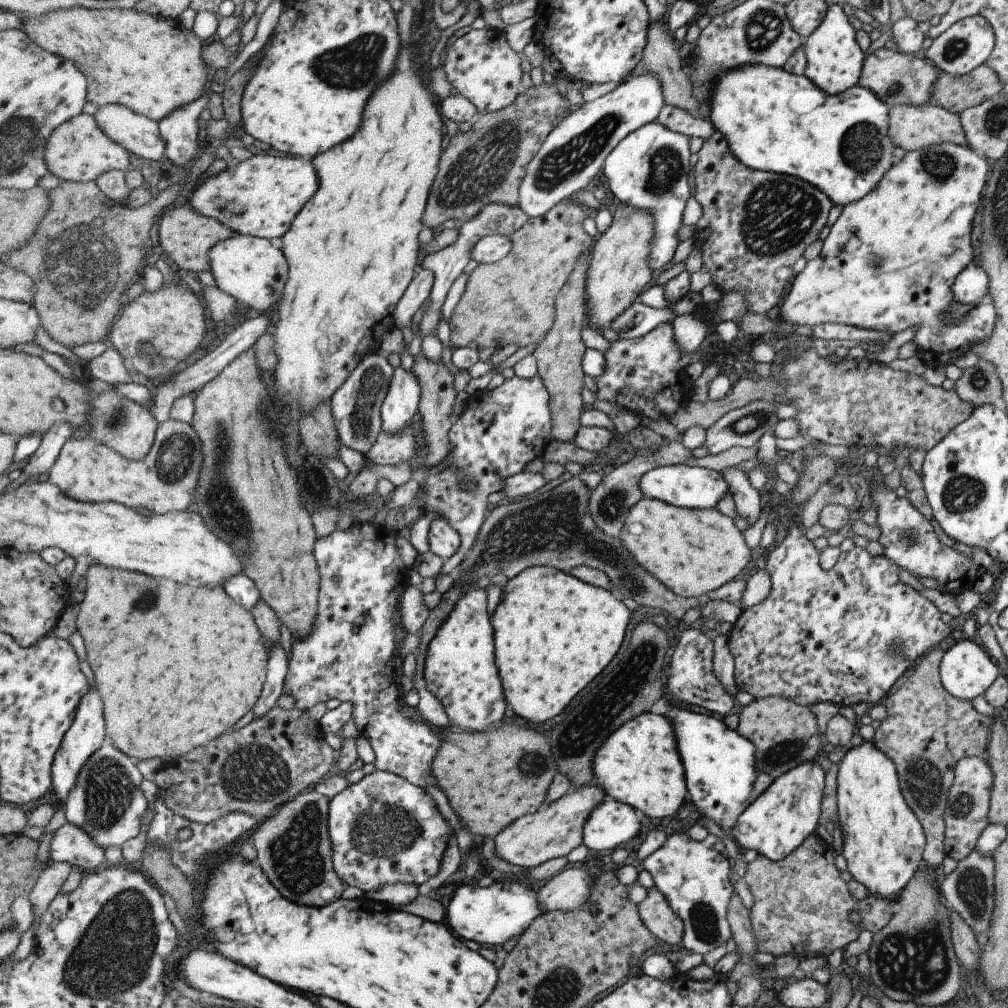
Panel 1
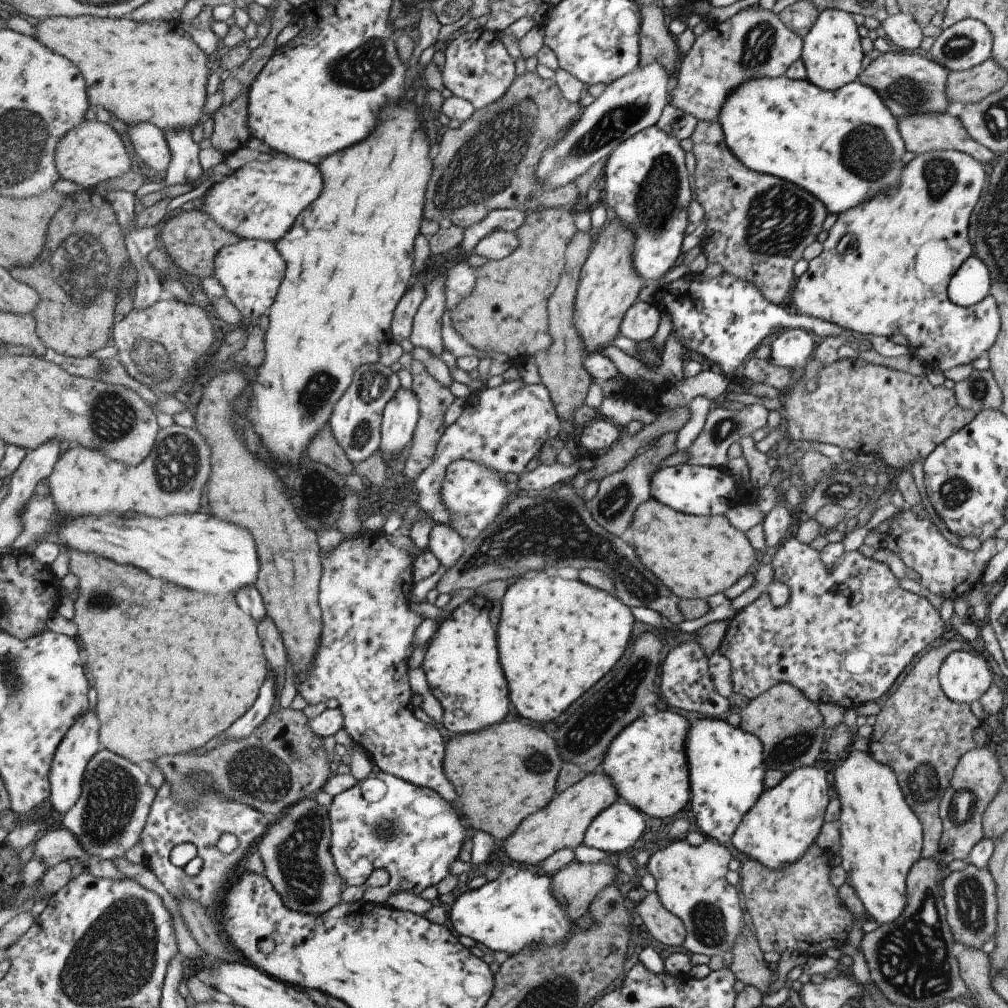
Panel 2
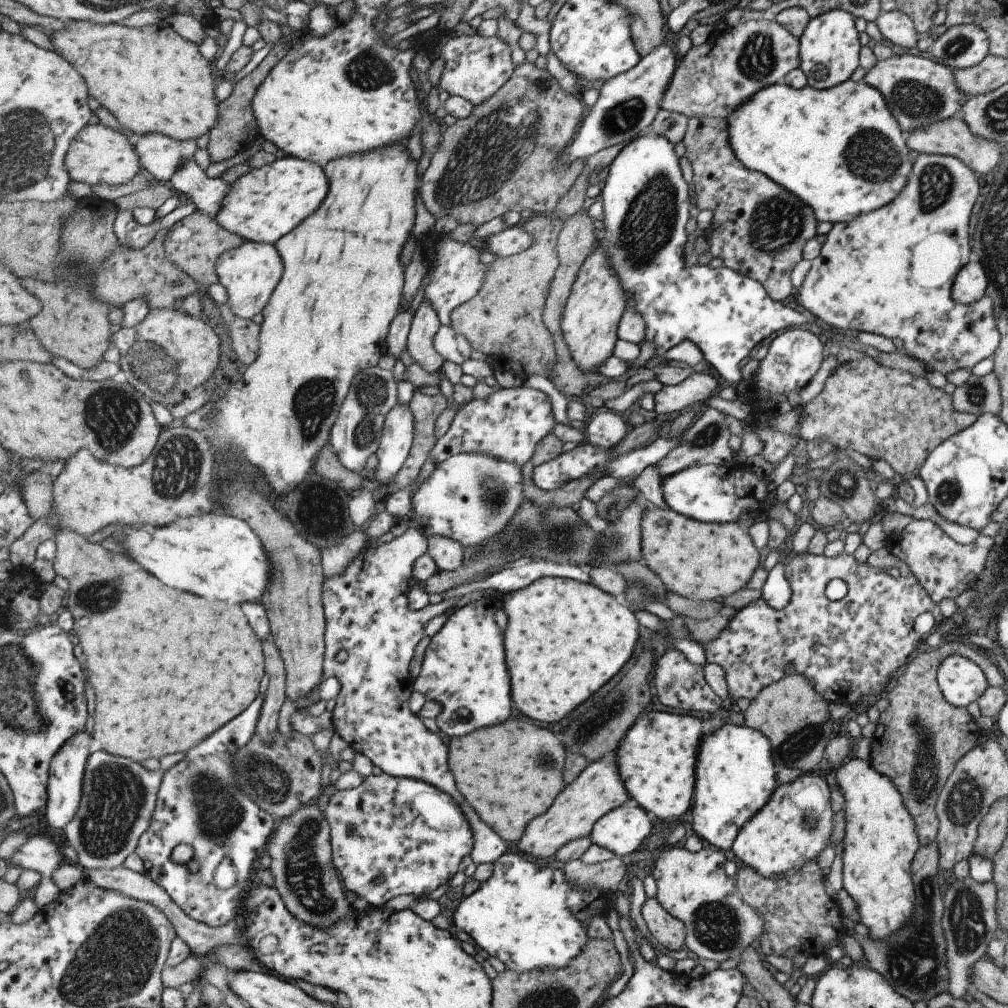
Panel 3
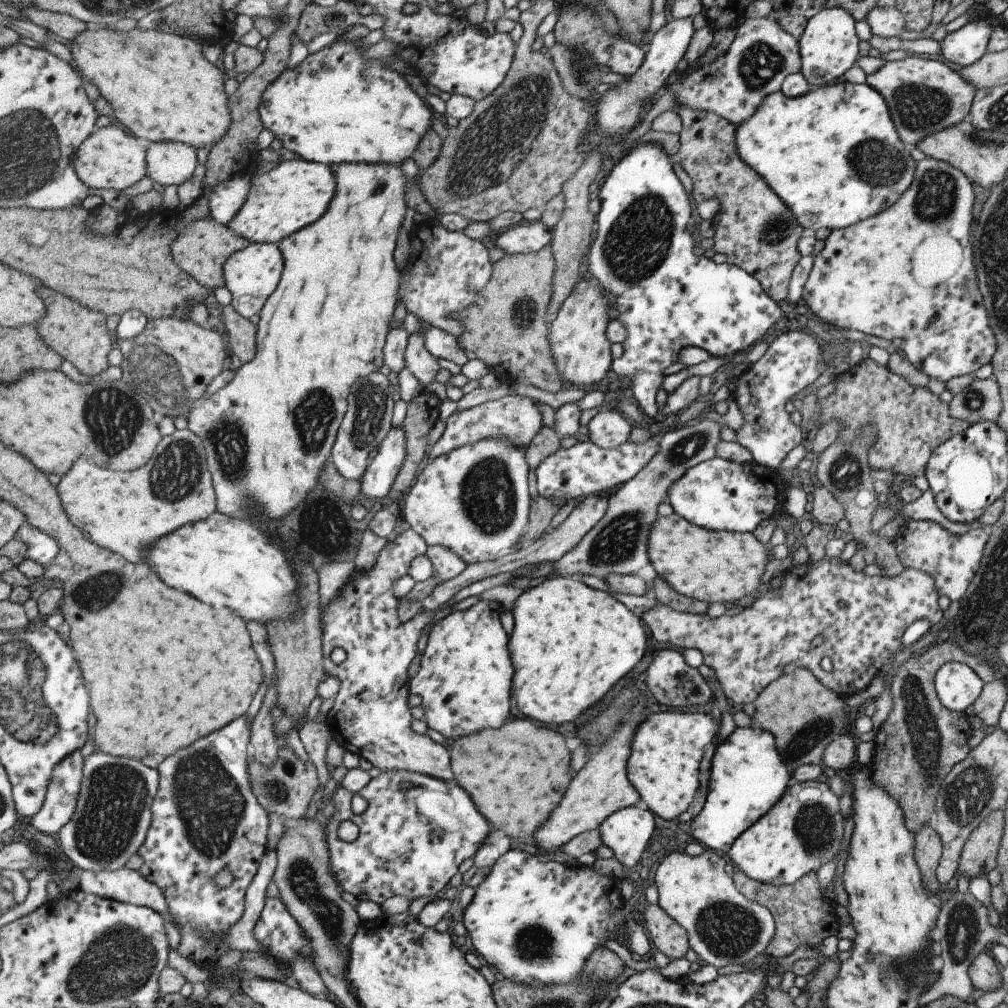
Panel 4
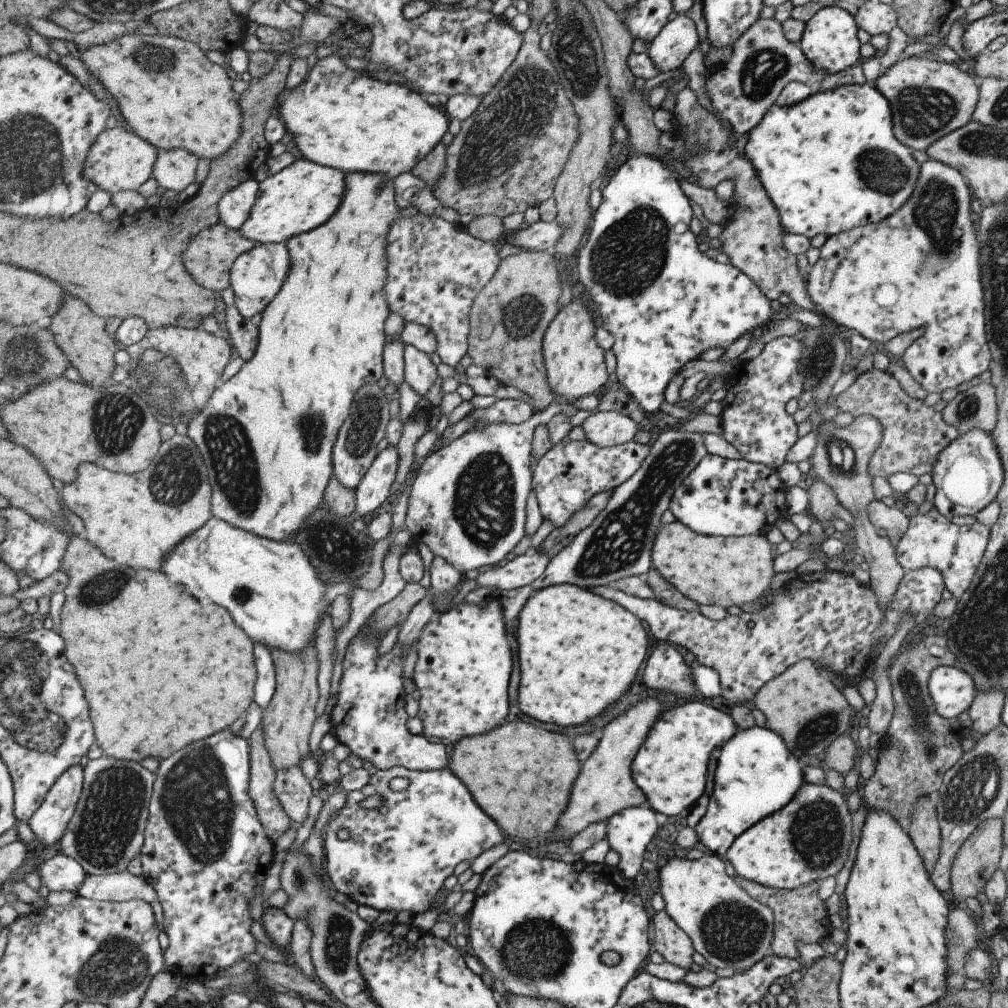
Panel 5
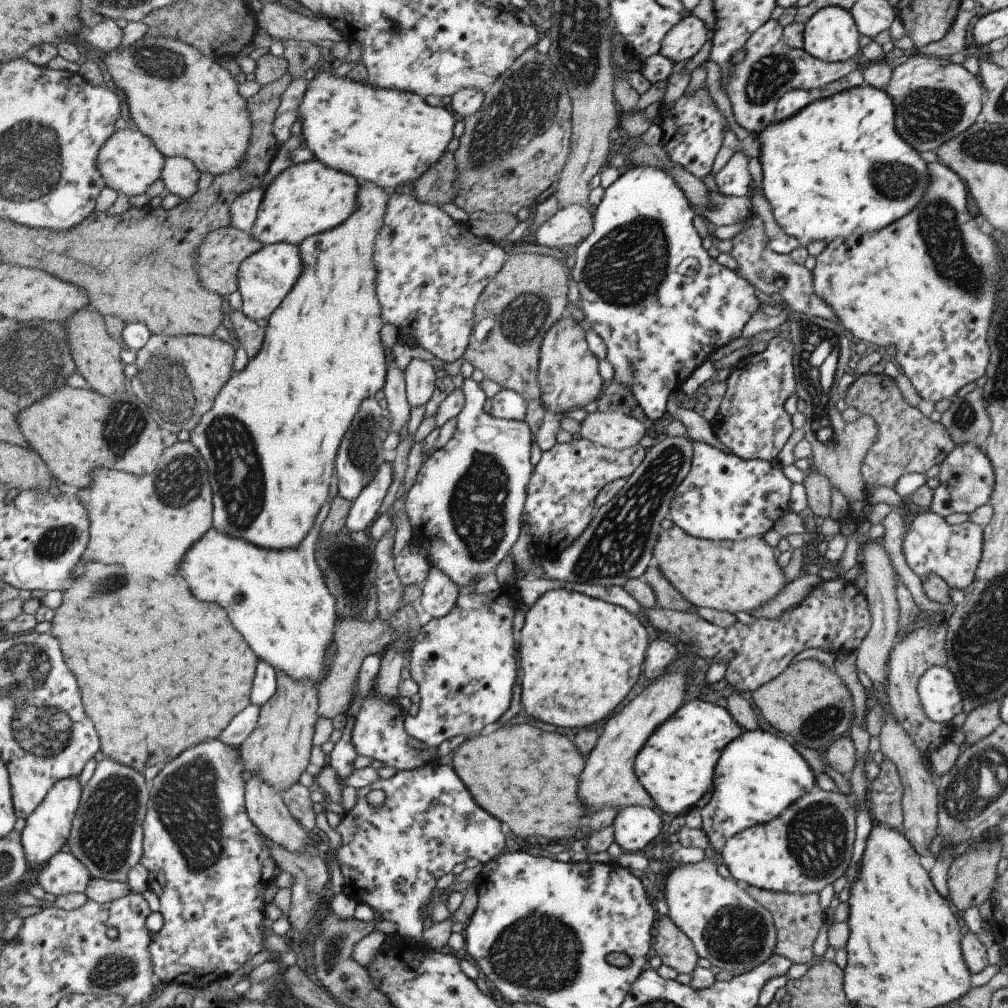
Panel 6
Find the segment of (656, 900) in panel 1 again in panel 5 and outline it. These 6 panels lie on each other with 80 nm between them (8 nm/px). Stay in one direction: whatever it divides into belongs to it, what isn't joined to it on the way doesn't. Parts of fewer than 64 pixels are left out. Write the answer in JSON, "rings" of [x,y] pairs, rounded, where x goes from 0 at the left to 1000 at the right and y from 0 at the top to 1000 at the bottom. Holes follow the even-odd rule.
{"rings":[[[657,902],[650,904],[645,913],[648,919],[648,935],[650,941],[660,953],[684,962],[686,946],[688,943],[684,930],[662,909]]]}

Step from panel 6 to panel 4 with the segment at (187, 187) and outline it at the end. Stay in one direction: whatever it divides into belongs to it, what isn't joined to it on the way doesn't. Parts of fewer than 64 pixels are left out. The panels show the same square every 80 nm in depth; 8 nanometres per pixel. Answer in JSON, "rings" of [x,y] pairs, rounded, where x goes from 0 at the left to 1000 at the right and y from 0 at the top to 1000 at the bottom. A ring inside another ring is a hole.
{"rings":[[[163,140],[146,141],[147,175],[162,185],[184,183],[195,167],[195,149],[188,143]]]}

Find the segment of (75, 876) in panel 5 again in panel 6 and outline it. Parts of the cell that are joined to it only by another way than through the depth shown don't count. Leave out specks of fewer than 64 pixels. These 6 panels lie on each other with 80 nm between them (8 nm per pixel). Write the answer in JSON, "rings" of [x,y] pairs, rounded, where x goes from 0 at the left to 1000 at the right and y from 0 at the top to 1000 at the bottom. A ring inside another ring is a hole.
{"rings":[[[57,845],[36,867],[37,876],[49,887],[84,887],[91,867],[88,861],[72,846]]]}

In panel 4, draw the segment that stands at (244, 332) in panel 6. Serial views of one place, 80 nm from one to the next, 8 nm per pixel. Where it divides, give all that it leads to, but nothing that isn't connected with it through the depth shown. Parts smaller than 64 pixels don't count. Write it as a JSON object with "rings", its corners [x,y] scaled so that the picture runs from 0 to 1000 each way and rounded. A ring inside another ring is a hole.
{"rings":[[[230,303],[220,306],[220,323],[225,329],[226,338],[230,349],[236,354],[239,360],[249,359],[255,353],[255,323],[246,315],[237,312],[237,309]]]}

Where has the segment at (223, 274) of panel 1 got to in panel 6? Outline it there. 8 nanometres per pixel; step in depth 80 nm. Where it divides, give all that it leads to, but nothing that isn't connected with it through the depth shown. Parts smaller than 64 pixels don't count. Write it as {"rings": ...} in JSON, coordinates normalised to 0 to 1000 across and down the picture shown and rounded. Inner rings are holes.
{"rings":[[[285,240],[263,243],[256,251],[246,254],[236,270],[236,289],[240,294],[240,309],[251,317],[265,317],[275,304],[283,298],[287,288],[299,274],[297,246]]]}

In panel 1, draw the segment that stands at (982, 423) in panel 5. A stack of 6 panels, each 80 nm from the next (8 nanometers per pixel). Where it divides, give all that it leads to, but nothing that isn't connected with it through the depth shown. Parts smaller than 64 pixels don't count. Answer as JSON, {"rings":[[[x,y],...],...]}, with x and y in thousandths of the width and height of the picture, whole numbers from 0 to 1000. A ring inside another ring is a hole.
{"rings":[[[973,355],[965,363],[954,366],[953,373],[946,379],[945,386],[956,400],[963,401],[965,405],[975,400],[990,401],[991,396],[994,395],[994,383],[986,367],[986,361]]]}

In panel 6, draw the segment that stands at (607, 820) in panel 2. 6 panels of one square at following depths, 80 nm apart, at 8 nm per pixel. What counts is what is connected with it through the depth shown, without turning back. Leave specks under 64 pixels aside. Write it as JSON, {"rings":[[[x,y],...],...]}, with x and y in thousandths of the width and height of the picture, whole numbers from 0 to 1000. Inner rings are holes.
{"rings":[[[616,801],[607,815],[608,835],[620,847],[634,845],[656,823],[654,809],[646,801]]]}

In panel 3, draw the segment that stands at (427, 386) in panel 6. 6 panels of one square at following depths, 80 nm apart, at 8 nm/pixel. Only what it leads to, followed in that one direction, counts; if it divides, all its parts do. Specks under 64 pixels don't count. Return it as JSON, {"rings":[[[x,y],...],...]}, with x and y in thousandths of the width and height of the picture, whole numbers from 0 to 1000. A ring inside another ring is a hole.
{"rings":[[[426,300],[415,301],[404,349],[410,360],[427,371],[436,369],[441,359],[439,353],[432,347],[432,333],[438,325],[438,315],[434,308]]]}

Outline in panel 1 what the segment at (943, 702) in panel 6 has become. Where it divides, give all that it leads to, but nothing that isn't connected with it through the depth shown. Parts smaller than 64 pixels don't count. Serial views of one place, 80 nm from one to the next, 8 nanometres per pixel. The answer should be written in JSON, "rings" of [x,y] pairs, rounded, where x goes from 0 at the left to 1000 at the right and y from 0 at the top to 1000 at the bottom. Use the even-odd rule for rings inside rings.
{"rings":[[[959,632],[942,637],[940,643],[937,645],[931,661],[936,683],[944,691],[957,695],[962,695],[970,688],[976,688],[990,670],[990,660],[983,657],[982,652],[978,645],[974,645]]]}

